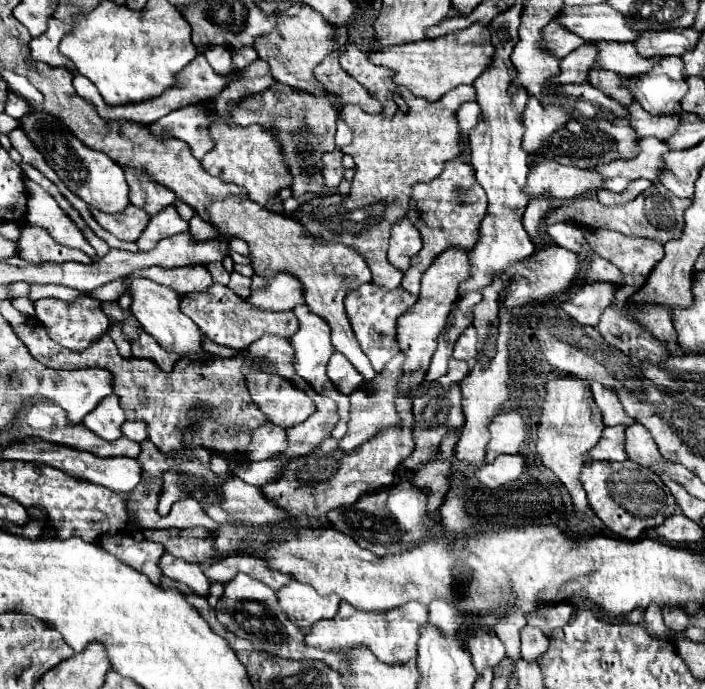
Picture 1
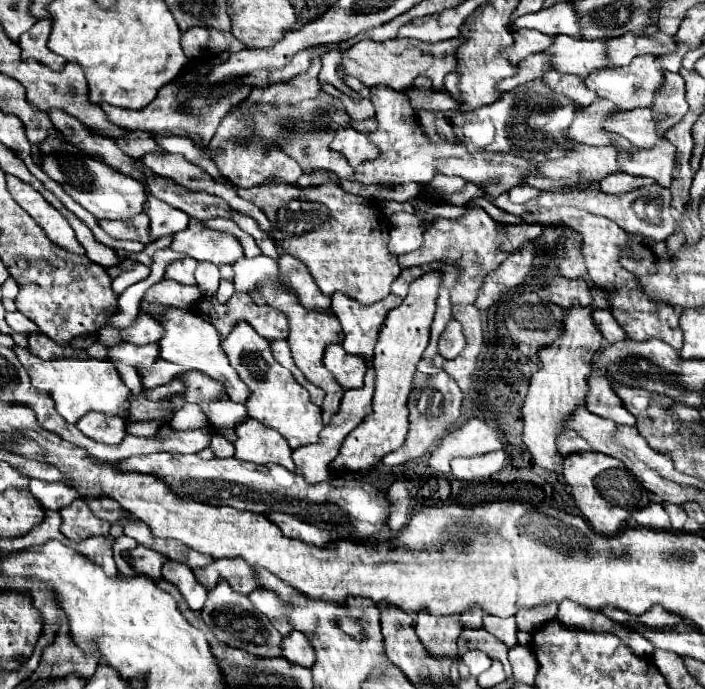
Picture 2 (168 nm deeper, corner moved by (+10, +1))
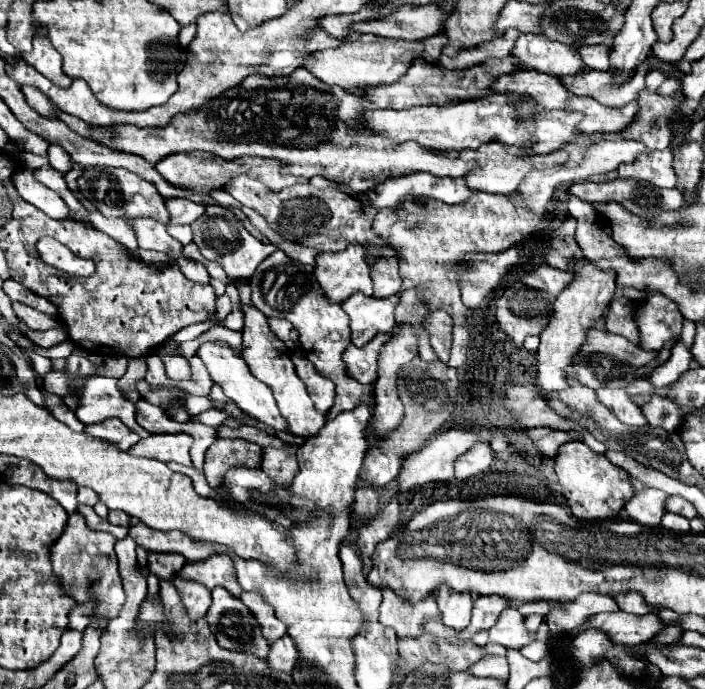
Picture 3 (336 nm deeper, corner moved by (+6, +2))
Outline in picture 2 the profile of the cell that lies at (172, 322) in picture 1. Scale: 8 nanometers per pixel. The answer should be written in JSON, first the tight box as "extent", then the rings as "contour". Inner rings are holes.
{"extent":[141,301,251,403],"contour":[[[141,301],[141,305],[161,321],[163,329],[165,329],[165,335],[163,339],[159,341],[159,347],[161,347],[161,359],[165,361],[171,361],[171,363],[177,363],[177,365],[183,365],[183,367],[189,367],[189,369],[197,369],[205,375],[209,375],[211,379],[219,381],[225,391],[227,391],[227,397],[231,401],[237,401],[237,403],[245,403],[251,395],[249,387],[239,379],[237,371],[229,365],[229,359],[221,347],[221,335],[217,333],[217,329],[213,329],[213,325],[209,325],[209,321],[205,321],[203,317],[197,317],[193,311],[183,311],[183,309],[169,309],[169,307],[159,307],[159,305],[149,305],[145,301]]]}

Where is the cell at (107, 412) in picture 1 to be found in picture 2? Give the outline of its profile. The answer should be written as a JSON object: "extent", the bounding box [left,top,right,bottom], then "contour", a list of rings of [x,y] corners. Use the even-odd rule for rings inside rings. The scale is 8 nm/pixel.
{"extent":[77,411,127,443],"contour":[[[91,411],[81,417],[77,429],[99,443],[121,443],[127,435],[125,421],[121,417],[109,417],[97,411]]]}

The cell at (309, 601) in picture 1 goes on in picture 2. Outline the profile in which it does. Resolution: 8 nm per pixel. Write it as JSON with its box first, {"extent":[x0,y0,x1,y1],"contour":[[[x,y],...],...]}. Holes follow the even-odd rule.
{"extent":[249,589,291,637],"contour":[[[255,589],[253,593],[249,593],[249,599],[253,601],[255,609],[261,611],[265,617],[269,617],[269,621],[273,623],[273,627],[285,637],[291,633],[291,625],[287,621],[287,611],[289,605],[283,605],[275,593],[267,591],[267,589]]]}

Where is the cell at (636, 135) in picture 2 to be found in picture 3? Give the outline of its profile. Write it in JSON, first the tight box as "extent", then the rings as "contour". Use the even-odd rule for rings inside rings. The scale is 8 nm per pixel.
{"extent":[567,98,639,134],"contour":[[[577,98],[573,104],[569,104],[567,110],[577,110],[583,112],[585,118],[579,124],[581,132],[587,134],[619,134],[627,130],[637,114],[639,114],[639,104],[627,104],[625,108],[609,108],[599,104],[593,98]]]}

